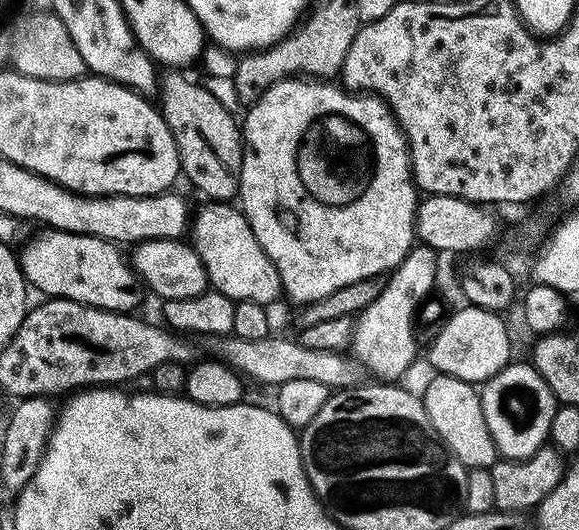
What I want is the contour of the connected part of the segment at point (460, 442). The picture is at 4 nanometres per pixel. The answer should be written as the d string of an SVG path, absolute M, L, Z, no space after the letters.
M434 374L431 377L426 384L426 389L420 392L420 399L436 434L446 445L446 449L468 470L490 469L499 459L498 447L492 442L492 434L488 434L488 422L484 422L479 389L455 376Z

